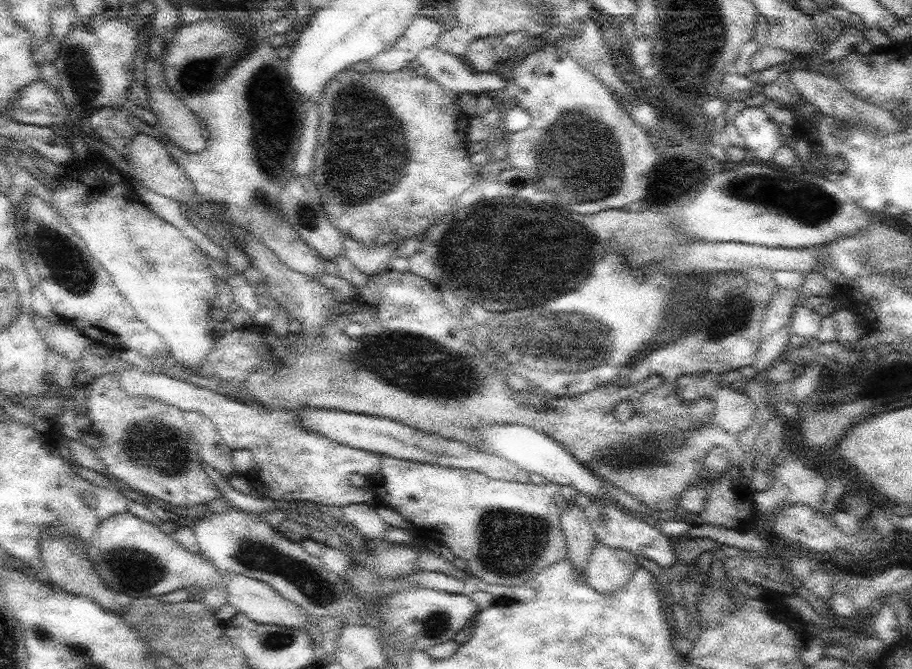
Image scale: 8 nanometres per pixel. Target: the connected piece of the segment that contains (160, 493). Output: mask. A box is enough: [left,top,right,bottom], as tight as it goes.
[87,374,219,508]

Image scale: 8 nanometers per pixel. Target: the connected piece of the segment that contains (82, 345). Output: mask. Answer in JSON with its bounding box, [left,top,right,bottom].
[47,324,91,364]

